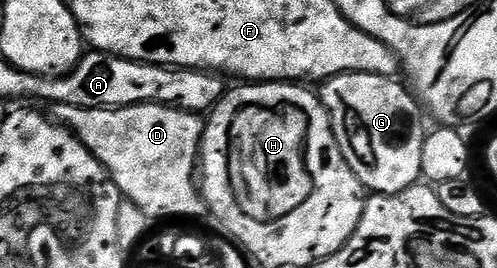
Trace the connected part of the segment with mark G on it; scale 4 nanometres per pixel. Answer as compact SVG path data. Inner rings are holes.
M340 74L327 79L322 89L318 97L328 110L338 148L365 191L401 194L421 181L425 115L403 81L377 74Z

